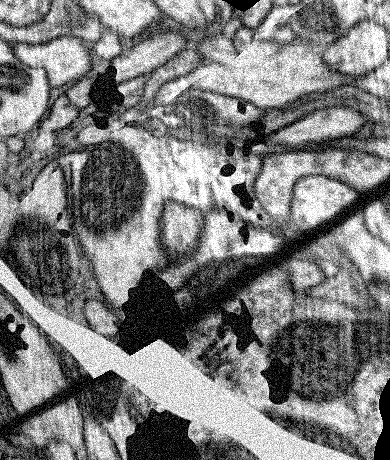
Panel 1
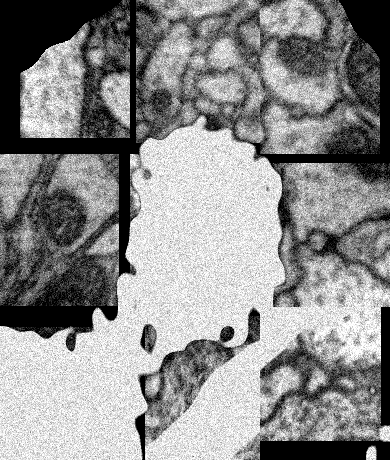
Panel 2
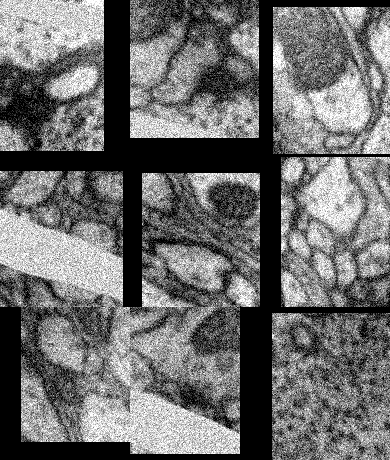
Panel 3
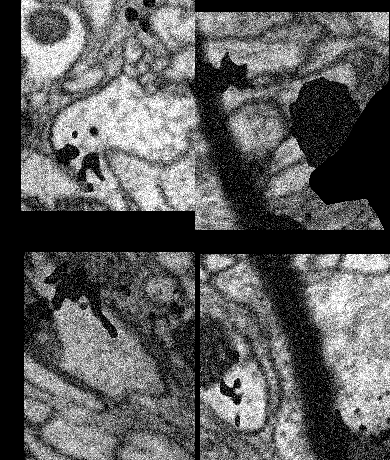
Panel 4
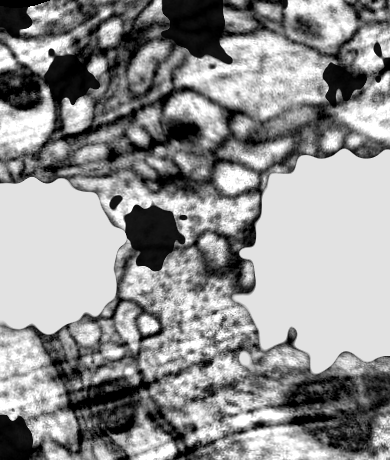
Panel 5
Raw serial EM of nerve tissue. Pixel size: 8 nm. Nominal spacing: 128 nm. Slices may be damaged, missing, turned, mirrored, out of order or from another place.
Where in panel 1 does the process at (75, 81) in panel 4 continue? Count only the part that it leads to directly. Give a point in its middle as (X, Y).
(92, 136)

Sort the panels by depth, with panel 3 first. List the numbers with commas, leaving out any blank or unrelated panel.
3, 2, 4, 5, 1

